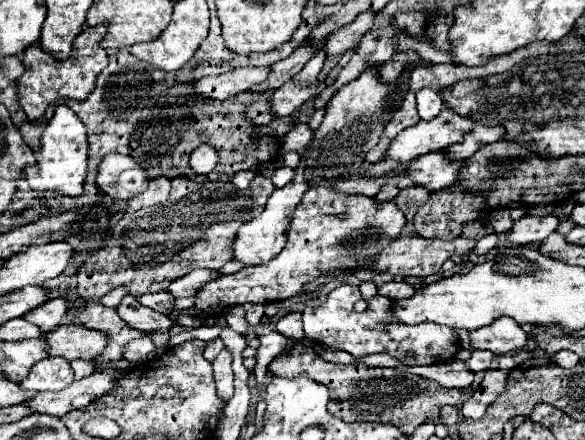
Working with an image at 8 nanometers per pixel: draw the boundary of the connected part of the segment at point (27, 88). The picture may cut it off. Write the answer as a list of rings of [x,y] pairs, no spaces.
[[[97,25],[97,27],[85,27],[81,31],[81,35],[77,35],[77,39],[73,41],[73,49],[69,59],[65,61],[57,61],[55,57],[51,57],[49,53],[45,53],[41,47],[31,45],[27,47],[27,51],[23,53],[23,65],[25,65],[25,73],[17,79],[17,99],[21,109],[27,113],[27,117],[31,121],[43,117],[45,109],[49,107],[51,101],[55,99],[79,99],[83,101],[93,85],[97,75],[107,67],[109,59],[105,49],[99,47],[99,41],[103,39],[103,35],[107,33],[105,25]]]

